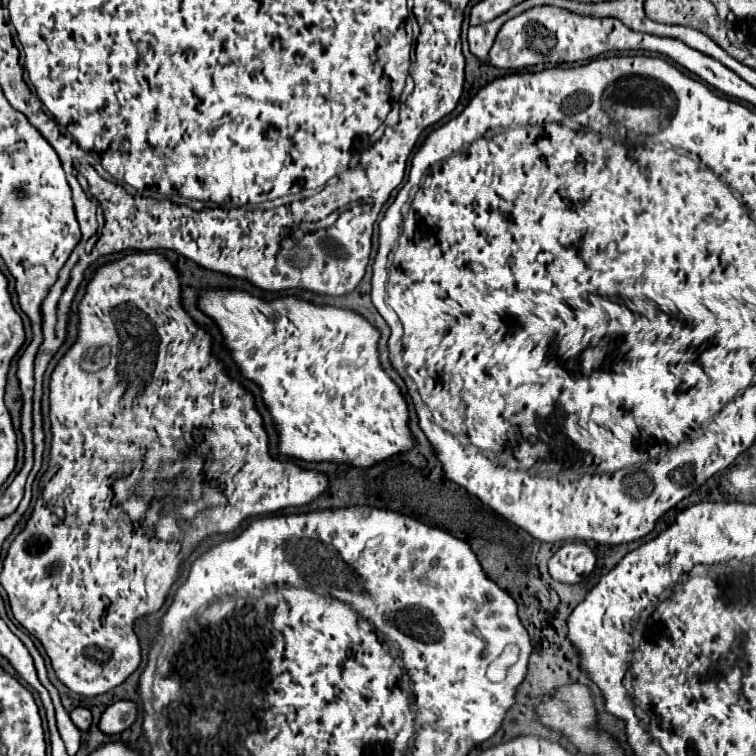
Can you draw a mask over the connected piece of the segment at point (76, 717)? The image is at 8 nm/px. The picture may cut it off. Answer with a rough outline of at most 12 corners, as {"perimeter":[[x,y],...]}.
{"perimeter":[[75,707],[71,721],[87,731],[91,725],[91,711],[87,707]]}

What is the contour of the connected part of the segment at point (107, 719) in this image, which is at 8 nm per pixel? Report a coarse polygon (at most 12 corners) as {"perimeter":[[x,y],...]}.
{"perimeter":[[121,699],[99,721],[107,735],[121,733],[137,719],[137,703]]}

